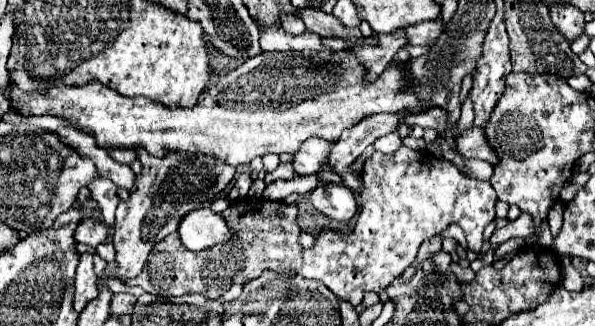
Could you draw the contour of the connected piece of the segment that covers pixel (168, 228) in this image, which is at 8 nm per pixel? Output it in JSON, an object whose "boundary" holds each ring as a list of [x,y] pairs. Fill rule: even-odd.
{"boundary":[[[145,149],[133,151],[137,151],[137,159],[143,165],[143,171],[137,175],[137,189],[133,189],[131,199],[121,201],[115,215],[113,245],[117,251],[117,269],[113,269],[113,279],[119,281],[137,277],[155,243],[177,231],[177,225],[185,213],[209,203],[215,193],[227,191],[237,171],[225,161],[217,161],[217,157],[205,157],[203,153],[197,157],[185,157],[185,153],[169,153],[169,157],[155,159],[145,153]]]}

